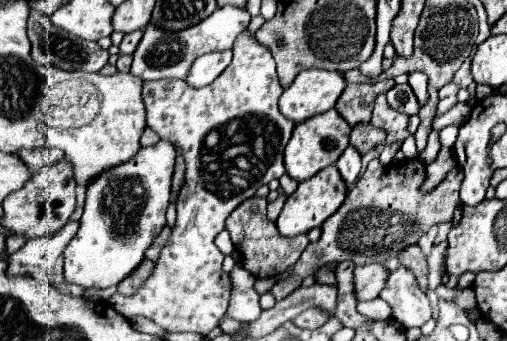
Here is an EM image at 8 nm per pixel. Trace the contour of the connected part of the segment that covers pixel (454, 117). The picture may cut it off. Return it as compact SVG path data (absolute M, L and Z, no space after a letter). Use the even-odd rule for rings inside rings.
M457 103L452 109L447 112L447 118L442 118L442 121L434 121L432 129L440 131L448 125L460 127L465 121L467 114L470 115L472 108L466 103Z

